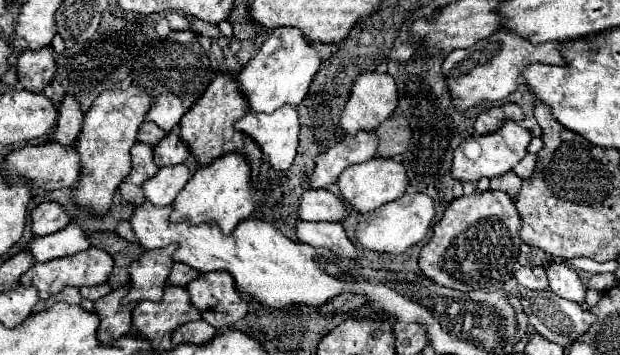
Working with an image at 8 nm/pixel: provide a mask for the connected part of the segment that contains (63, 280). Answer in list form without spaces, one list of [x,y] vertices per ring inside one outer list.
[[[91,246],[91,248],[87,248],[83,252],[77,252],[73,256],[49,260],[49,262],[43,262],[43,264],[33,264],[19,278],[19,282],[23,286],[35,286],[37,292],[39,292],[39,298],[41,300],[49,300],[51,296],[59,294],[65,286],[81,288],[81,286],[97,286],[97,284],[103,284],[103,282],[107,282],[111,270],[113,270],[113,258],[105,250],[99,250],[99,248],[93,248]]]

